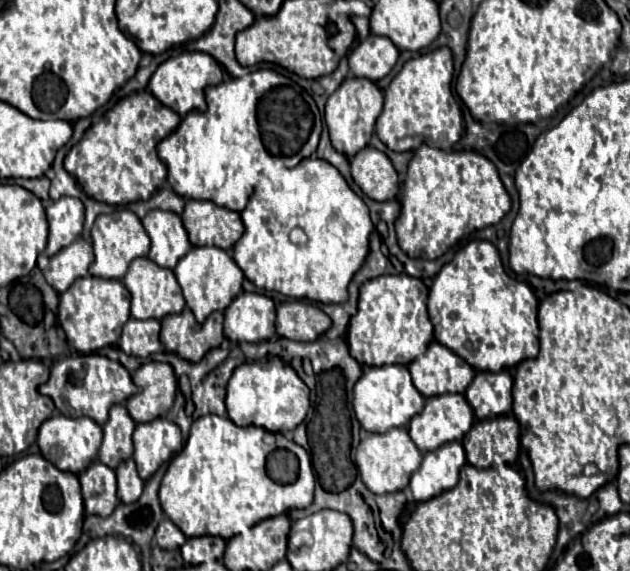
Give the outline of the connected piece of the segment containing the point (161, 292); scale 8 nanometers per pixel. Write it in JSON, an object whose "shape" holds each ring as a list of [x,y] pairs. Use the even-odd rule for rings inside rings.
{"shape":[[[138,257],[130,263],[128,273],[124,275],[124,285],[132,295],[130,313],[134,319],[162,319],[164,315],[180,313],[184,309],[184,297],[176,275],[170,269],[158,267],[148,257]]]}

